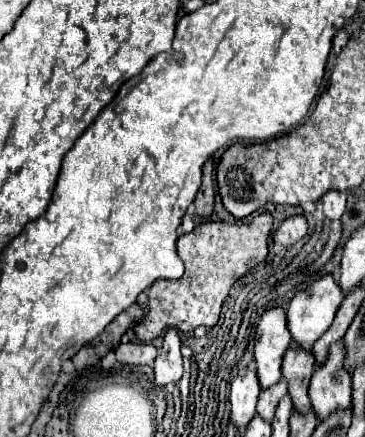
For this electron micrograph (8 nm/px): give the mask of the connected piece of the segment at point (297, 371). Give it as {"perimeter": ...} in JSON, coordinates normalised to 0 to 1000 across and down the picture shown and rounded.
{"perimeter":[[[786,796],[770,838],[775,865],[792,874],[792,906],[819,947],[852,943],[852,915],[841,906],[847,870],[863,851],[863,819],[847,805],[808,805],[808,796]]]}

